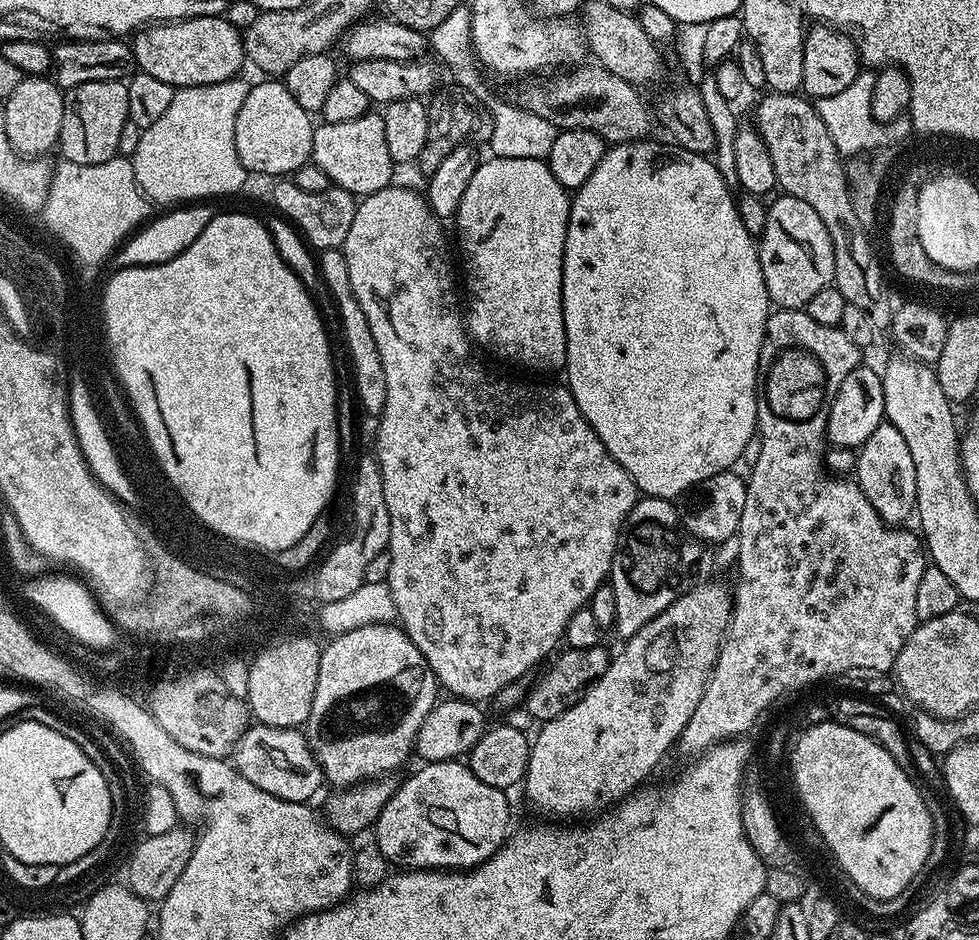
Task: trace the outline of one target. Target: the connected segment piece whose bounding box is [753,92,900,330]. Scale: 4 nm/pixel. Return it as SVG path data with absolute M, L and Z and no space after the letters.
M767 93L756 108L754 127L763 139L763 144L770 154L774 165L774 174L779 189L787 196L796 197L813 207L814 212L821 219L830 235L831 245L834 246L834 280L836 287L848 304L866 310L877 330L886 330L891 327L893 314L896 311L900 298L894 295L893 290L884 286L884 274L881 266L874 261L872 246L868 238L867 229L861 226L855 215L853 200L848 188L847 169L842 155L837 150L828 128L820 118L815 105L805 97L795 93Z

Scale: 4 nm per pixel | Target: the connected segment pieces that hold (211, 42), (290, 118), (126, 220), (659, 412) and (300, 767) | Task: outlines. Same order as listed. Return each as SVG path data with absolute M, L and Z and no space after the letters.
M203 16L185 20L169 20L166 24L149 24L131 37L132 59L141 72L151 74L162 82L170 82L172 88L190 86L210 86L214 82L226 82L241 75L240 67L245 67L244 37L224 16Z
M276 78L261 79L261 84L253 83L246 94L246 102L242 102L242 110L238 110L238 122L234 122L234 146L238 150L238 158L249 174L261 172L271 178L284 178L296 172L312 158L313 117L298 102L294 102L294 94L283 82Z
M61 159L52 173L52 184L42 209L44 224L69 248L71 255L96 260L115 244L118 248L149 219L150 201L136 185L132 161L107 160L94 166Z
M649 138L647 140L637 140L634 144L617 144L609 147L605 151L602 162L598 162L594 174L590 174L590 178L586 178L584 185L575 189L574 195L571 197L572 209L570 210L568 229L566 230L564 269L562 270L562 310L564 311L564 325L566 326L566 362L564 368L566 373L568 372L566 386L572 392L574 402L578 402L578 410L582 410L588 425L592 427L594 434L598 434L602 446L606 446L608 453L624 467L626 474L630 474L630 478L635 482L637 489L644 496L657 496L663 500L672 500L677 498L676 496L682 495L687 488L694 487L695 484L703 485L714 474L735 469L737 467L736 463L738 465L741 463L746 450L746 442L750 442L750 438L757 435L756 396L758 400L758 377L762 372L760 351L764 348L764 331L768 325L770 301L766 290L766 282L762 278L757 241L747 232L746 226L742 224L742 218L739 217L739 210L736 208L733 189L728 188L726 182L723 181L722 174L715 168L713 161L707 155L698 152L687 152L675 143L668 142L668 145L664 145L655 144L654 141L655 139Z
M253 723L249 727L248 731L244 733L244 737L240 740L239 744L236 745L236 751L234 753L234 763L236 769L242 774L242 778L248 779L249 782L254 782L254 786L258 786L258 790L266 790L266 794L274 794L274 798L282 798L286 802L298 802L303 804L311 801L312 795L319 790L320 787L325 787L326 781L324 779L324 771L320 769L320 763L318 758L312 753L312 748L308 745L307 735L300 728L275 728L274 726L266 726L265 724Z

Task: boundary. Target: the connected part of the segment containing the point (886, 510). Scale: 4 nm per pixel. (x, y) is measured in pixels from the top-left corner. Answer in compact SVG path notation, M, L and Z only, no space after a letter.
M887 422L880 424L870 438L860 445L856 452L855 483L859 484L862 494L878 510L881 518L890 525L900 526L907 516L913 515L916 506L916 479L914 478L914 457L906 446L898 426Z

